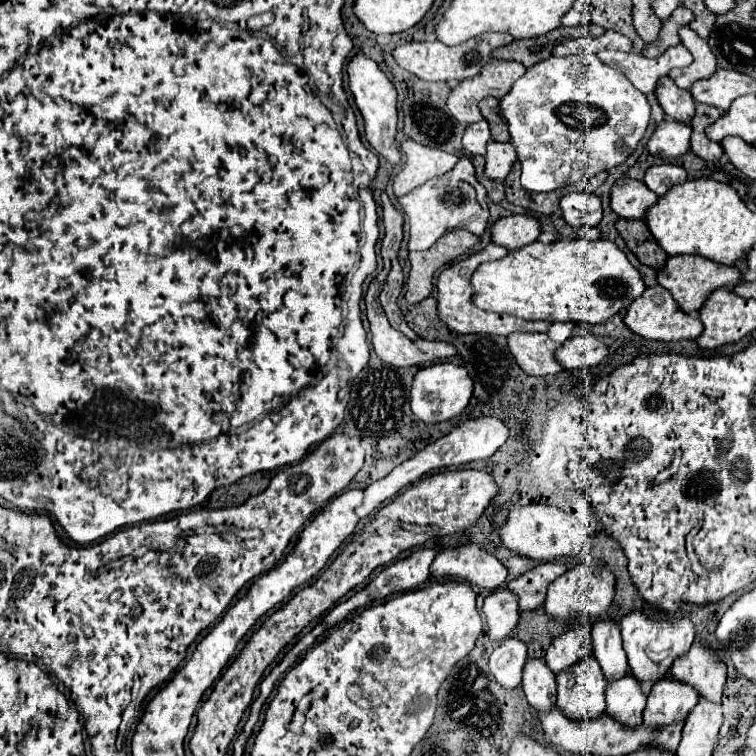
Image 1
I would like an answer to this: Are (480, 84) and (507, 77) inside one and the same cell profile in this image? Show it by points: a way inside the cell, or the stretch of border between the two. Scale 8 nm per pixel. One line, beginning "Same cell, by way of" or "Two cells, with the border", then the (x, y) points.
Same cell, by way of (494, 83)

